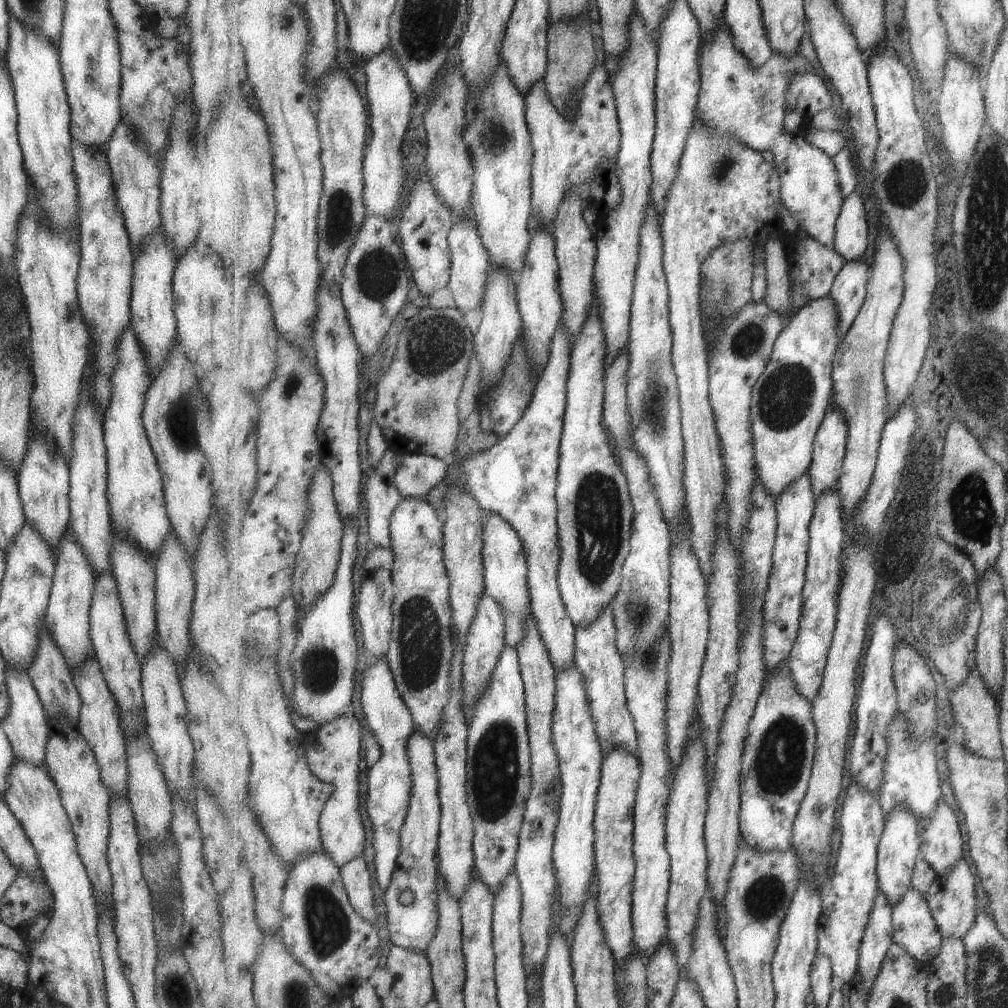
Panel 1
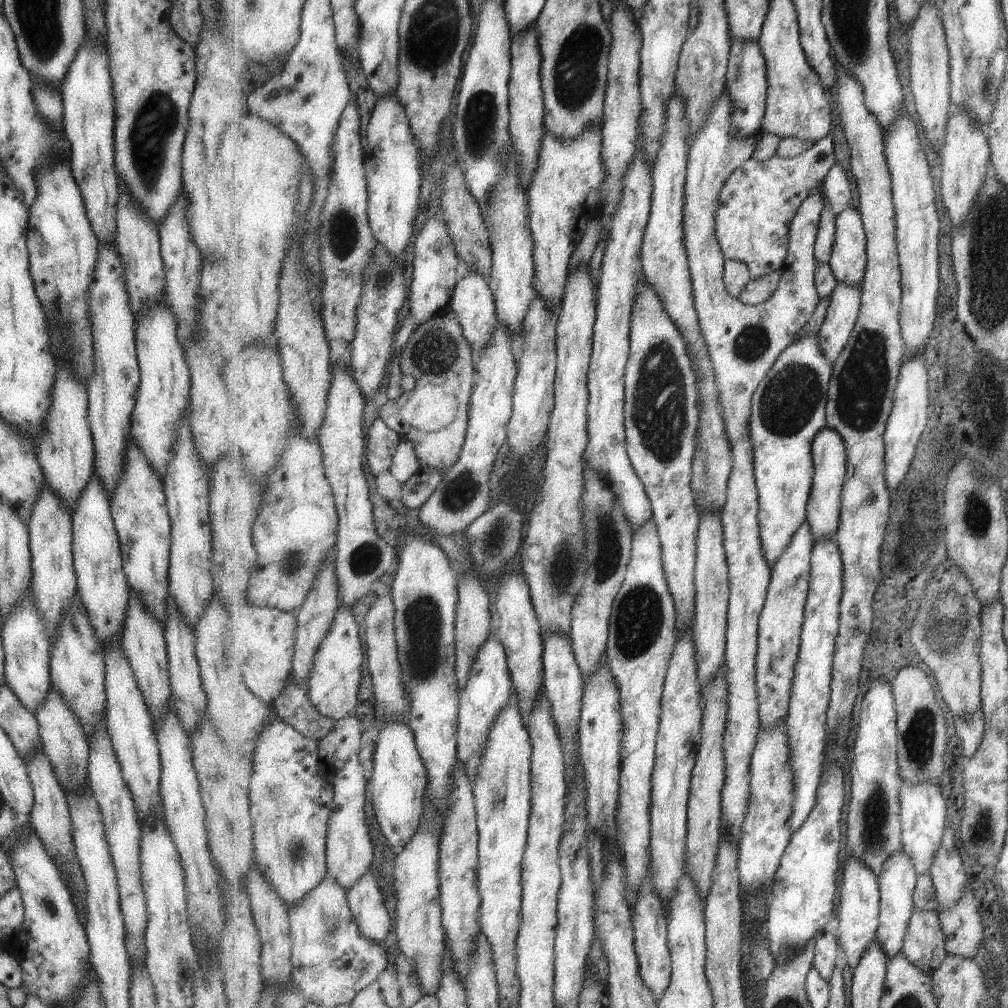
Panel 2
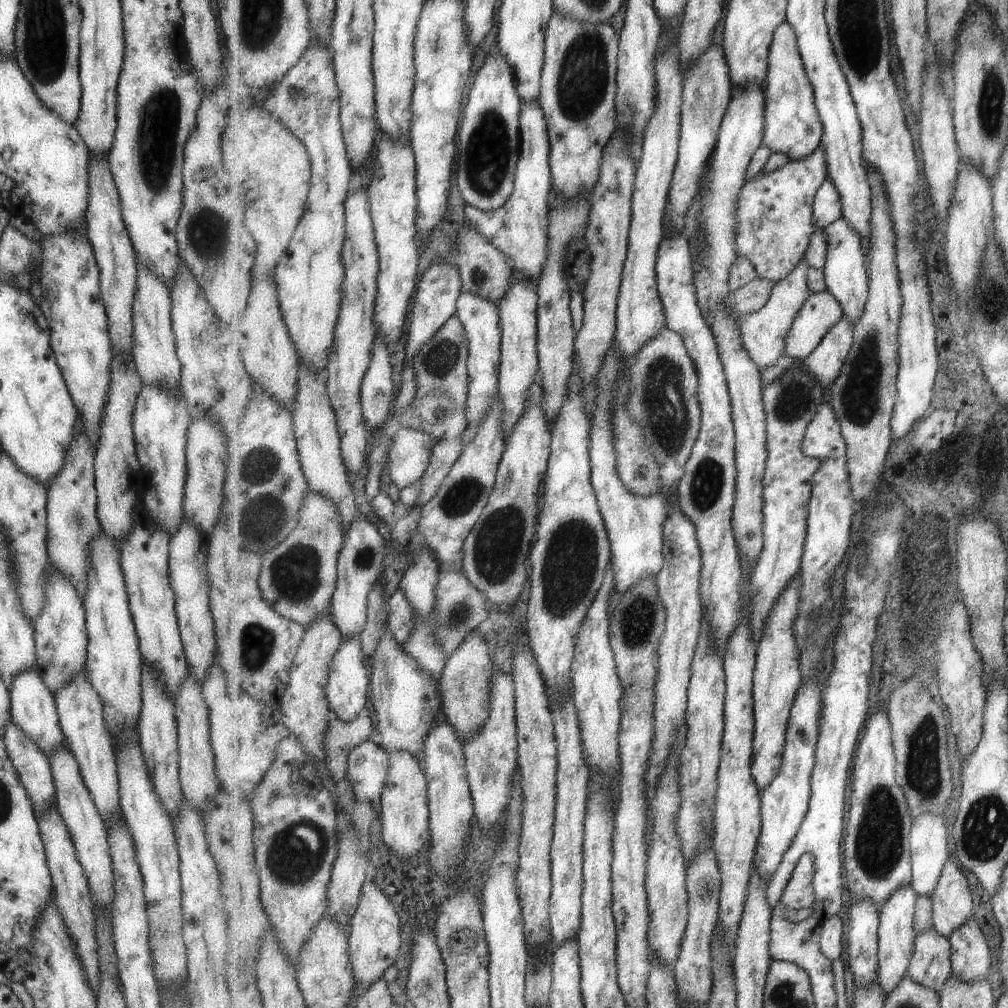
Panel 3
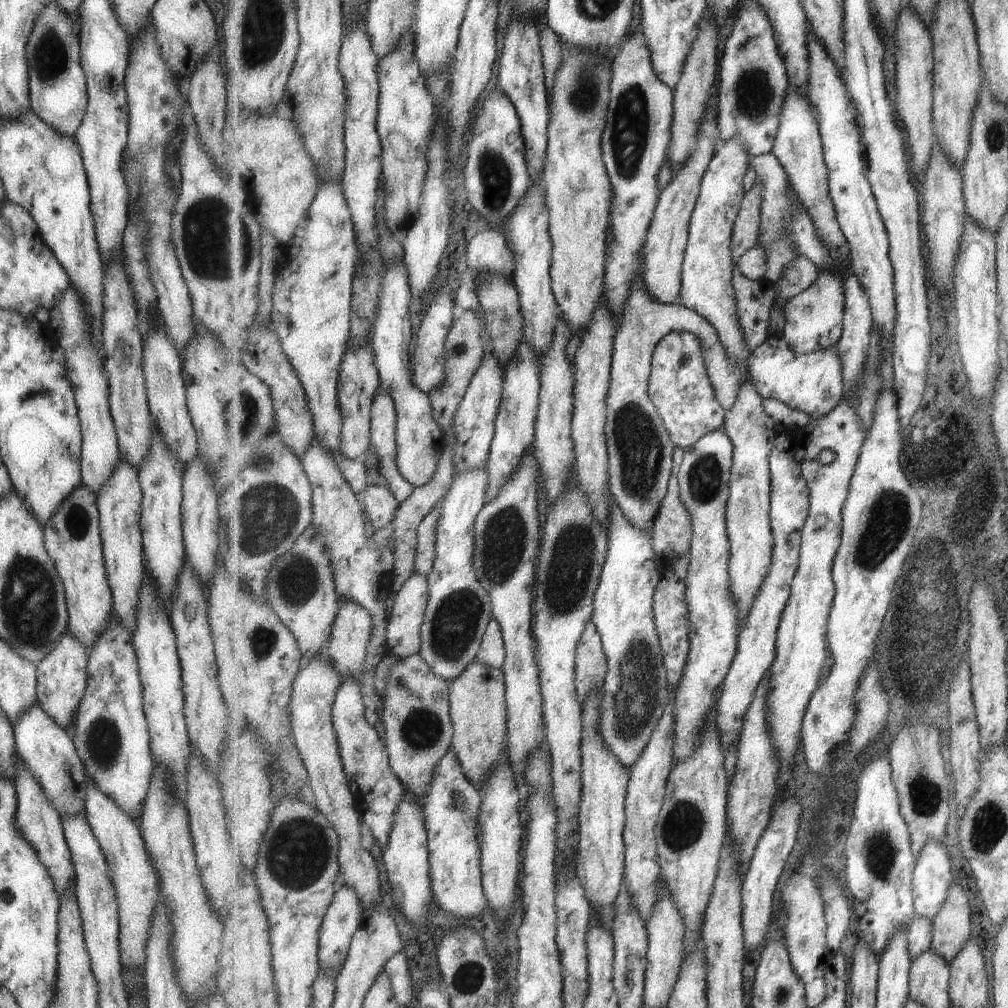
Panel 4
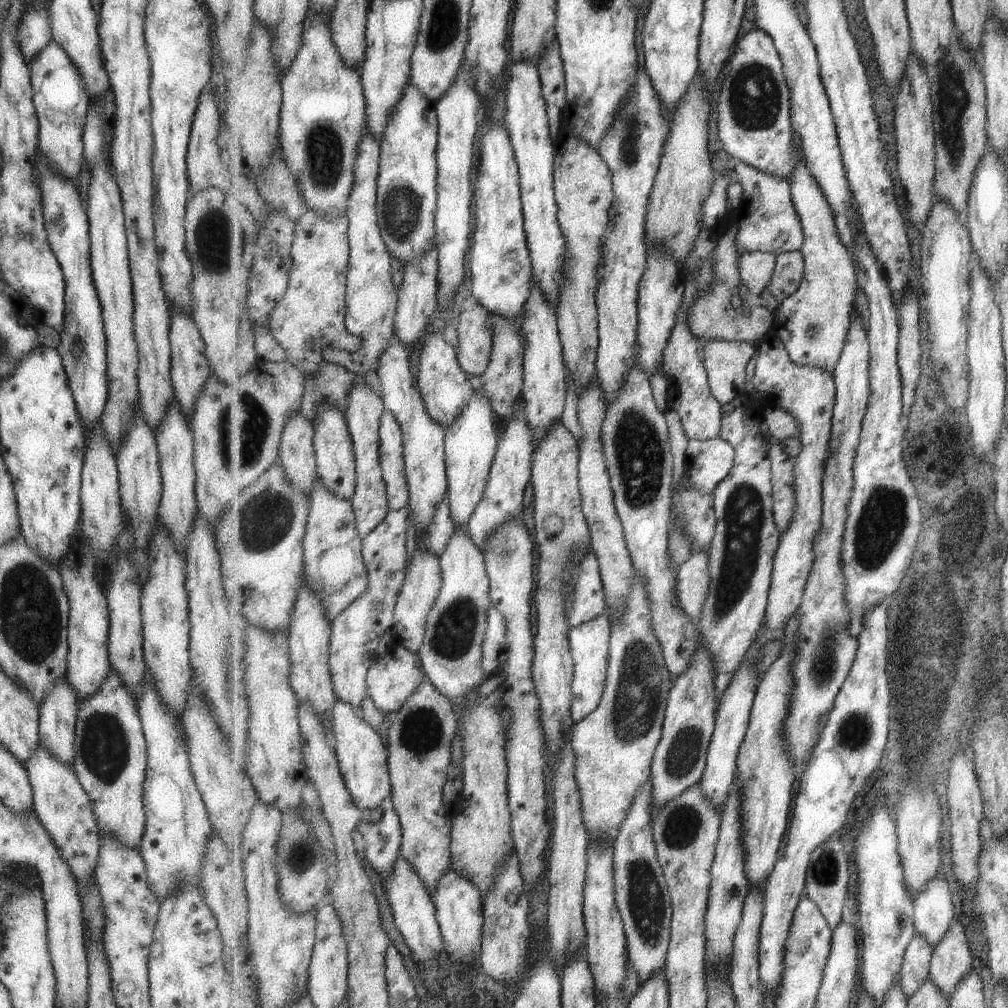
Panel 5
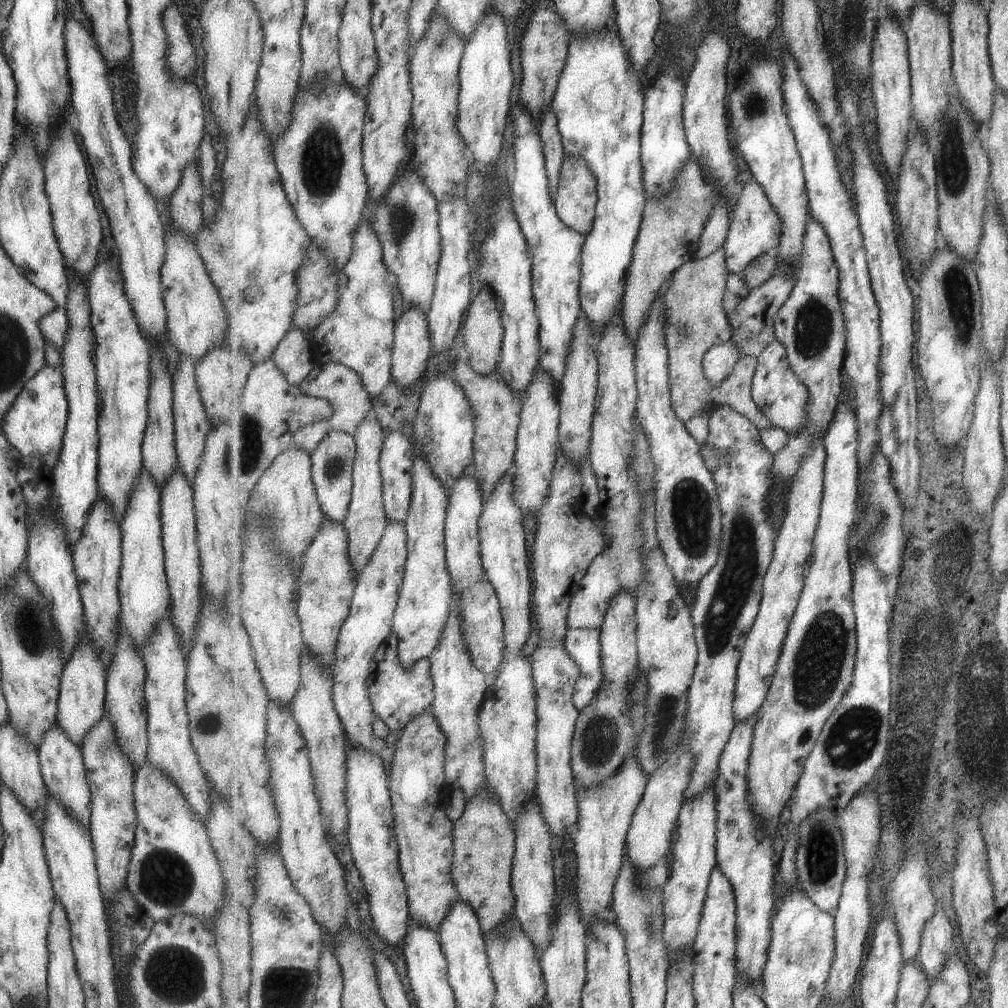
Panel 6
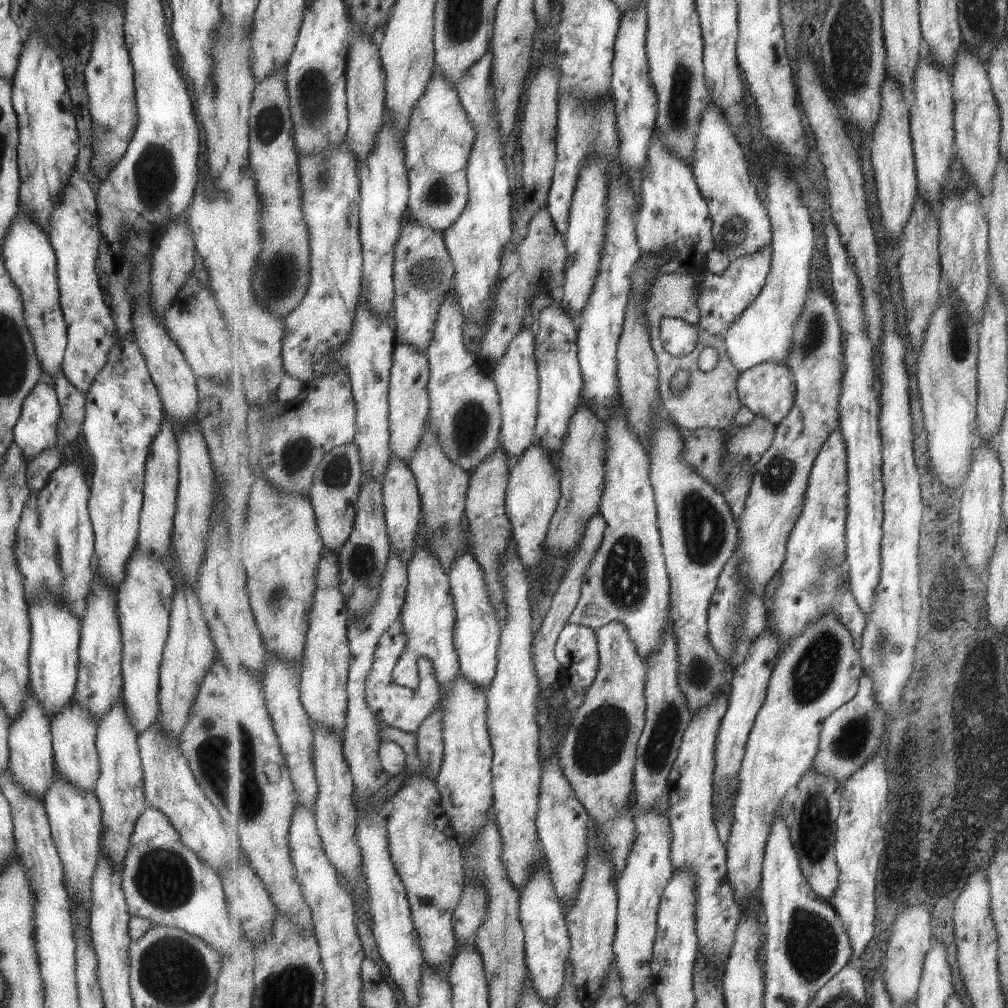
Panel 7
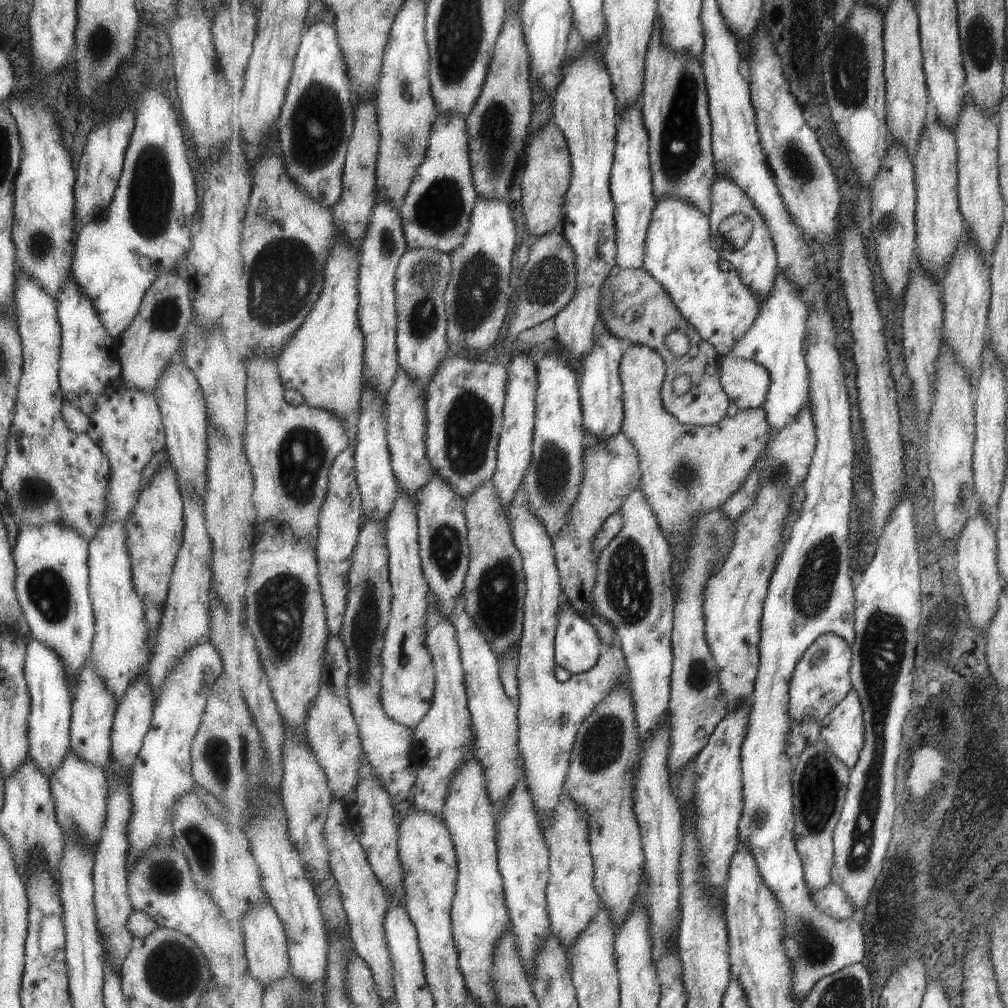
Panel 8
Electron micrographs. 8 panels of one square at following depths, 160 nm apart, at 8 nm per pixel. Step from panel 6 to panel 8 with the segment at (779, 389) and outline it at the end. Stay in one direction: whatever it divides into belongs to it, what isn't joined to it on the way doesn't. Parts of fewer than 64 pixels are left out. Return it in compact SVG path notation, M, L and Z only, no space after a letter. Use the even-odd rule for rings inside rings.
M726 358L721 366L721 383L732 405L741 411L761 408L771 390L771 376L765 366L753 360Z

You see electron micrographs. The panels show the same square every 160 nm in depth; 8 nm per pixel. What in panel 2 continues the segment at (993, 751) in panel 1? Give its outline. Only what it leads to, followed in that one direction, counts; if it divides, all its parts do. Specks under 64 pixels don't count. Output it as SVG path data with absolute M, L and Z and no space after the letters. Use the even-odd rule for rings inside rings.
M982 708L971 717L954 717L957 740L961 745L962 754L974 757L980 750L985 734L985 719Z

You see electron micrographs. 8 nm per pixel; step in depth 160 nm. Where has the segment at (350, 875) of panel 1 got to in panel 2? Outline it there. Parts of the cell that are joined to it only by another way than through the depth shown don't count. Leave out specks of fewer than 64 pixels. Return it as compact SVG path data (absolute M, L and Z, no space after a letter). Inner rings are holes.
M369 873L362 876L348 890L348 903L356 916L360 931L369 940L383 944L394 925L377 878Z

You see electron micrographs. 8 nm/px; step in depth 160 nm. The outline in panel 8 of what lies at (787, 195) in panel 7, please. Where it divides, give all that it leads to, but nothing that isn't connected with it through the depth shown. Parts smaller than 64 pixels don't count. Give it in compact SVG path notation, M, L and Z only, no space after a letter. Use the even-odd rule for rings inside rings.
M777 272L775 288L769 298L760 308L760 314L745 334L741 338L733 351L729 352L726 358L741 358L741 360L753 360L767 368L772 382L769 396L765 400L763 408L771 426L771 441L773 438L787 428L797 416L801 415L805 404L810 400L810 373L807 357L804 352L804 341L808 332L808 320L812 315L805 296L801 294L801 288L797 286L795 280L791 280L785 272Z

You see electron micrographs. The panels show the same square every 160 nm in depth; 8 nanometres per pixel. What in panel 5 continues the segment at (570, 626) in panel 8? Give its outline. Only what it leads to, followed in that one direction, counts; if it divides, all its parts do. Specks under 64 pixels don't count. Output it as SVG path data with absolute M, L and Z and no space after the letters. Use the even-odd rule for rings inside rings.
M607 614L582 624L570 627L568 634L572 657L576 665L574 681L572 684L572 718L575 723L593 715L600 707L602 696L608 679L610 640L612 639L612 626Z

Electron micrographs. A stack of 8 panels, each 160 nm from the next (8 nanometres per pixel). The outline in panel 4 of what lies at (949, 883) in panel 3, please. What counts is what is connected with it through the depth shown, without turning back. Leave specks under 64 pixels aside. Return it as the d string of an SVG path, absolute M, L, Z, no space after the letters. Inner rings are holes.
M952 884L947 902L933 920L932 949L950 964L965 948L971 936L971 912L965 890Z

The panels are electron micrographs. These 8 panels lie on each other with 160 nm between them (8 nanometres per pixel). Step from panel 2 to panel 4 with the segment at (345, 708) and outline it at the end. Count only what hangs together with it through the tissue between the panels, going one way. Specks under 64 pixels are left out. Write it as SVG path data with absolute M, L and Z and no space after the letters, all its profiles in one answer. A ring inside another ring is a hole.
M356 677L343 678L336 693L332 719L340 744L340 755L344 761L345 774L348 776L359 809L363 812L363 821L370 827L380 848L385 850L390 841L396 823L397 809L404 799L406 788L401 779L393 772L390 754L384 739L379 738L373 725L367 722L359 681Z

